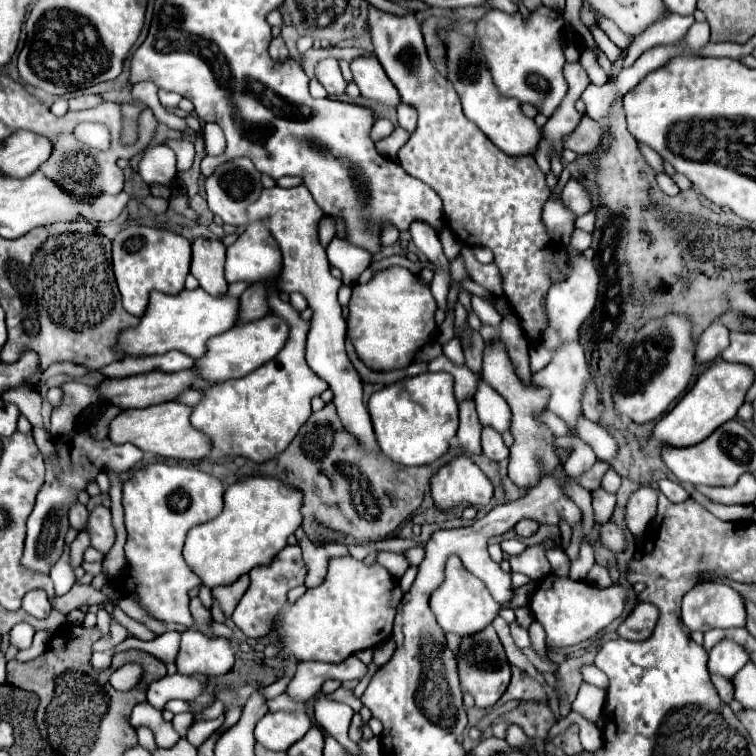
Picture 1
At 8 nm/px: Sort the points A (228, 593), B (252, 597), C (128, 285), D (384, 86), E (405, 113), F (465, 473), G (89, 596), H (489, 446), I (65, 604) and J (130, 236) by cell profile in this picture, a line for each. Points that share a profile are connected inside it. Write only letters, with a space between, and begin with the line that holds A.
A
B
C J
D
E
F
G I
H

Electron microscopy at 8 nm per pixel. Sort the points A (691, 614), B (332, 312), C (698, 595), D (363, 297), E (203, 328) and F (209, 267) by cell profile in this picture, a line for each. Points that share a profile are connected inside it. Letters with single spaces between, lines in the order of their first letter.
A C
B
D
E
F

